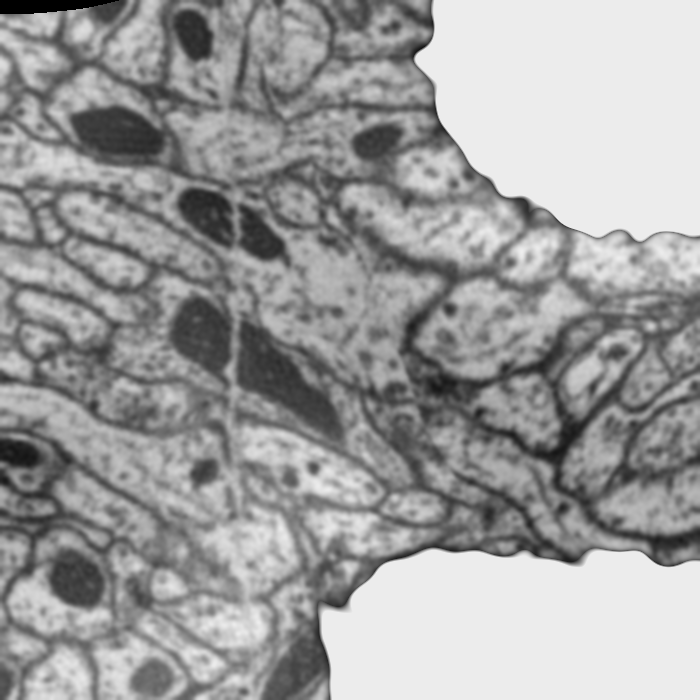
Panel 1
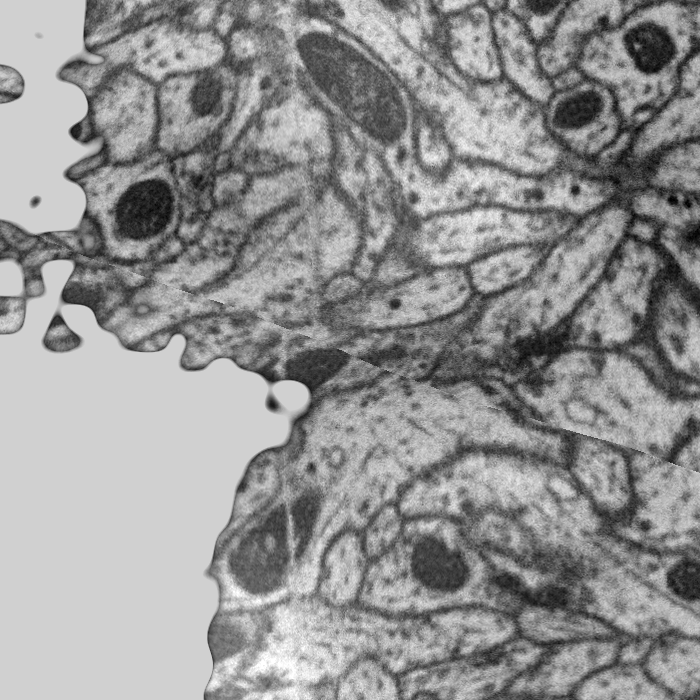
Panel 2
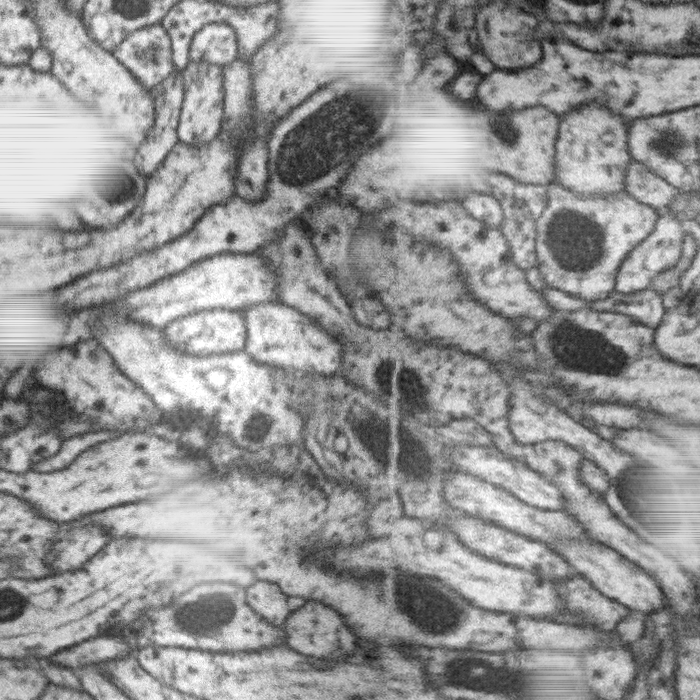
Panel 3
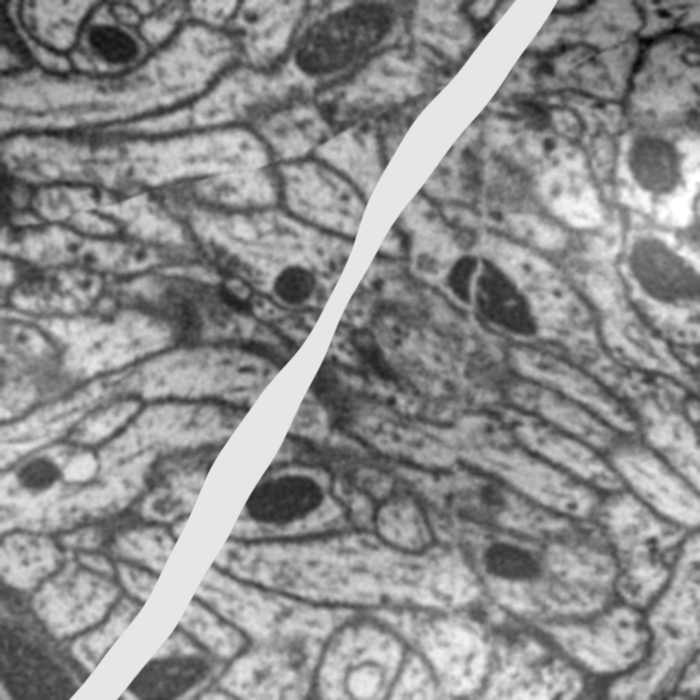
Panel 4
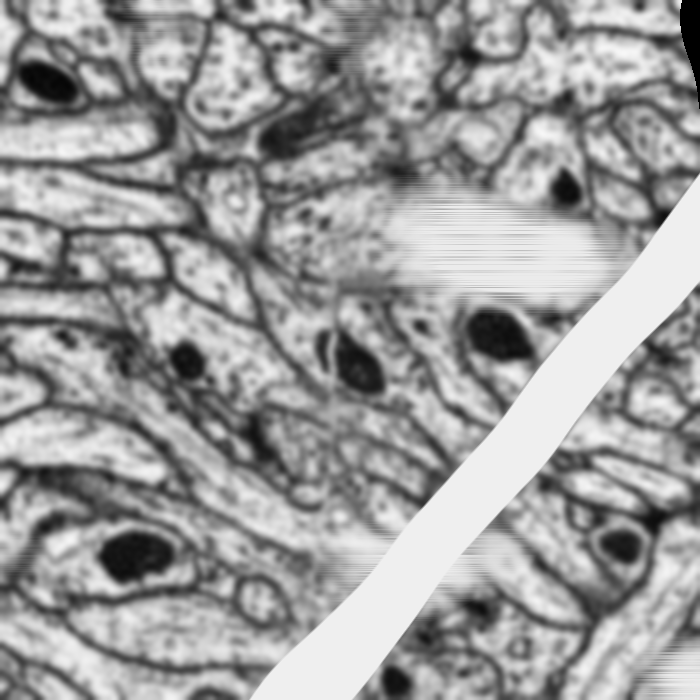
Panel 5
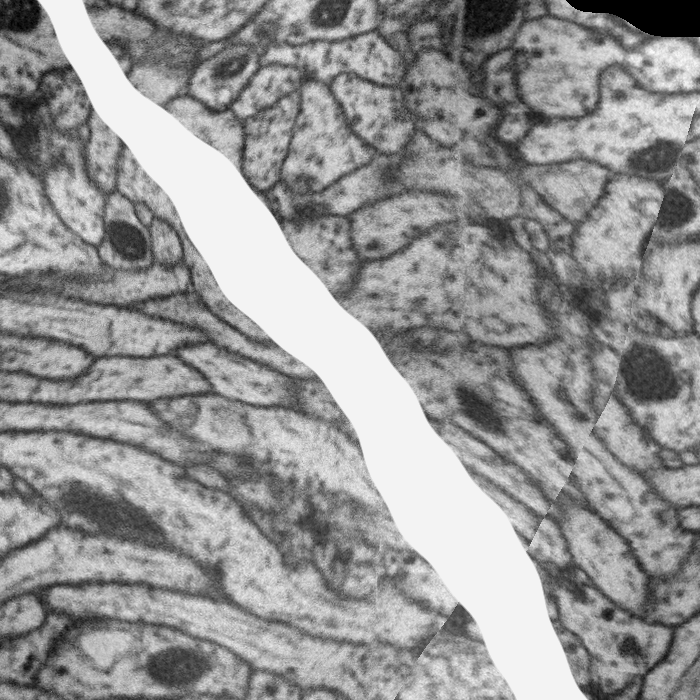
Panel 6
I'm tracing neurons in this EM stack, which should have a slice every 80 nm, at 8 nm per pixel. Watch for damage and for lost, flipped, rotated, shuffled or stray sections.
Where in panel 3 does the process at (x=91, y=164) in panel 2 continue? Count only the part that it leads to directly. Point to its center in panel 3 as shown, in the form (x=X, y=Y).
(x=647, y=187)

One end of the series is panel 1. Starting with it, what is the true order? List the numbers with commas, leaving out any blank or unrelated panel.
1, 2, 3, 4, 5, 6

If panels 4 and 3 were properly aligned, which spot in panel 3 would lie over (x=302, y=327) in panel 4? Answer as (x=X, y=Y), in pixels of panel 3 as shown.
(x=265, y=470)

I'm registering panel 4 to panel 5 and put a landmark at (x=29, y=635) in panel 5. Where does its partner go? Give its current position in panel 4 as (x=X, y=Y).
(x=134, y=548)

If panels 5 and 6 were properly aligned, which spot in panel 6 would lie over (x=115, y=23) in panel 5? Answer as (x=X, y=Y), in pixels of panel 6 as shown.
(x=225, y=130)

